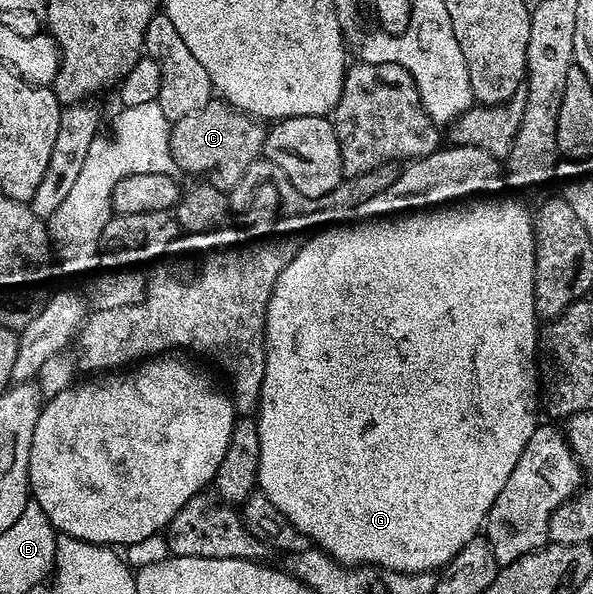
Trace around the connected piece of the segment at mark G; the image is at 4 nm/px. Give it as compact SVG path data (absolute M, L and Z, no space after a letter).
M443 146L443 147L440 147L440 149L439 149L439 151L438 151L438 152L434 152L434 153L433 153L433 154L429 154L429 155L428 155L428 156L421 156L421 157L419 157L419 168L406 168L406 167L404 167L404 168L403 168L403 169L402 169L402 171L400 171L400 172L399 172L399 173L398 173L398 176L397 176L397 178L396 178L396 181L395 181L395 182L393 182L393 184L392 184L392 185L391 185L391 186L389 186L389 187L388 187L388 188L387 188L387 189L385 189L385 190L381 190L381 192L380 192L380 193L378 193L378 194L376 194L376 196L375 196L375 197L371 197L371 198L369 198L369 199L368 199L368 200L367 200L367 201L365 201L365 202L363 202L363 204L362 204L362 205L360 205L360 206L359 206L359 207L358 207L358 208L356 208L356 209L354 209L354 212L353 212L353 216L354 216L354 218L355 218L355 217L356 217L356 220L355 220L355 221L353 221L353 222L352 222L352 224L347 224L347 223L348 223L348 222L339 222L339 223L336 223L336 224L335 224L335 225L334 225L334 226L327 226L327 227L324 227L324 228L323 228L323 229L322 229L322 230L319 230L319 231L316 231L316 232L315 232L315 233L314 233L314 234L316 234L316 236L315 236L315 237L313 237L313 238L312 238L312 240L307 240L307 241L305 241L305 242L304 242L304 240L303 240L303 241L302 241L302 243L300 243L300 244L299 244L299 245L298 245L298 252L297 252L297 253L296 253L296 255L295 255L295 256L294 256L294 258L292 258L292 260L291 260L291 261L290 261L290 262L289 262L289 264L288 264L288 265L287 265L287 266L285 266L285 270L281 270L281 274L280 274L280 275L279 275L279 277L278 277L278 278L277 278L277 282L276 282L276 283L275 283L275 285L274 285L274 286L273 286L273 294L272 294L272 295L271 295L271 297L270 297L270 298L269 298L269 304L268 304L268 306L267 306L267 317L266 317L266 318L265 318L265 330L264 330L264 331L263 331L263 346L264 346L264 348L265 348L265 374L264 374L264 375L263 375L263 381L262 381L262 382L261 382L261 394L260 394L260 395L259 395L259 410L258 410L258 413L257 413L257 423L258 423L258 425L259 425L259 463L258 463L258 465L257 465L257 473L258 473L258 472L259 472L259 484L257 484L257 488L258 488L258 491L261 491L261 492L263 492L263 493L264 493L264 494L265 494L265 498L269 498L269 502L273 502L273 506L277 506L277 510L281 510L281 514L285 514L285 518L289 518L289 522L293 522L293 526L297 526L297 530L298 530L298 531L299 531L299 532L300 532L300 533L301 533L301 534L305 534L305 535L306 535L306 536L307 536L307 538L308 538L308 541L310 541L310 543L311 543L311 544L312 544L312 545L314 545L314 547L317 547L317 548L320 548L320 550L321 550L321 551L323 551L323 552L326 552L326 553L327 553L327 555L329 555L329 556L332 556L332 557L333 557L333 558L334 558L334 560L338 560L338 561L339 561L339 563L341 563L341 564L345 564L345 565L348 565L348 566L356 566L356 565L355 565L355 564L376 564L376 566L377 566L377 567L379 567L379 568L388 568L388 570L389 570L389 572L388 572L388 573L391 573L391 574L394 574L394 573L397 573L397 572L435 572L435 571L436 571L436 570L439 570L439 569L442 569L442 567L443 567L443 565L444 565L444 564L448 564L448 563L449 563L449 561L450 561L450 560L451 560L451 559L452 559L452 558L453 558L453 557L455 557L455 555L456 555L456 554L458 554L458 552L460 552L460 550L462 550L462 549L463 549L463 548L464 548L464 546L465 546L465 545L466 545L466 544L468 544L468 543L469 543L469 542L470 542L470 541L471 541L471 540L474 540L474 539L476 539L476 537L478 537L478 536L479 536L479 535L480 535L480 532L481 532L481 529L482 529L482 528L483 528L483 527L484 527L484 525L486 525L486 522L487 522L487 515L488 515L488 514L489 514L489 510L490 510L490 509L491 509L491 507L492 507L492 506L493 506L493 502L494 502L494 501L495 501L495 499L496 499L496 498L497 498L497 494L501 494L501 490L502 490L502 488L503 488L503 487L504 487L504 486L505 486L505 481L507 481L507 480L508 480L508 479L509 479L509 474L513 474L513 466L517 466L517 458L521 458L521 450L525 450L525 442L529 442L529 438L533 438L533 434L534 434L534 433L535 433L535 429L536 429L536 427L537 427L537 419L536 419L536 420L535 420L535 411L536 411L536 412L537 412L537 413L538 413L538 412L539 412L539 411L540 411L540 408L541 408L541 405L540 405L540 403L539 403L539 377L538 377L538 375L537 375L537 317L536 317L536 314L535 314L535 225L534 225L534 223L533 223L533 212L532 212L532 209L531 209L531 208L530 208L530 207L529 207L529 208L528 208L528 209L527 209L527 208L526 208L526 206L525 206L525 205L523 205L523 204L522 204L522 202L521 202L521 201L519 201L519 200L514 200L514 198L513 198L513 197L511 197L511 196L506 196L506 194L507 194L507 195L511 195L511 194L508 194L508 193L507 193L507 192L506 192L506 191L505 191L505 180L504 180L504 177L503 177L503 176L502 176L502 175L501 175L501 164L500 164L500 161L499 161L499 160L498 160L498 159L495 159L495 158L494 158L494 157L492 157L492 156L491 156L491 155L490 155L490 154L489 154L489 153L487 153L487 152L486 152L486 151L485 151L485 150L483 150L483 149L477 149L477 148L466 148L466 147L454 147L454 146Z

